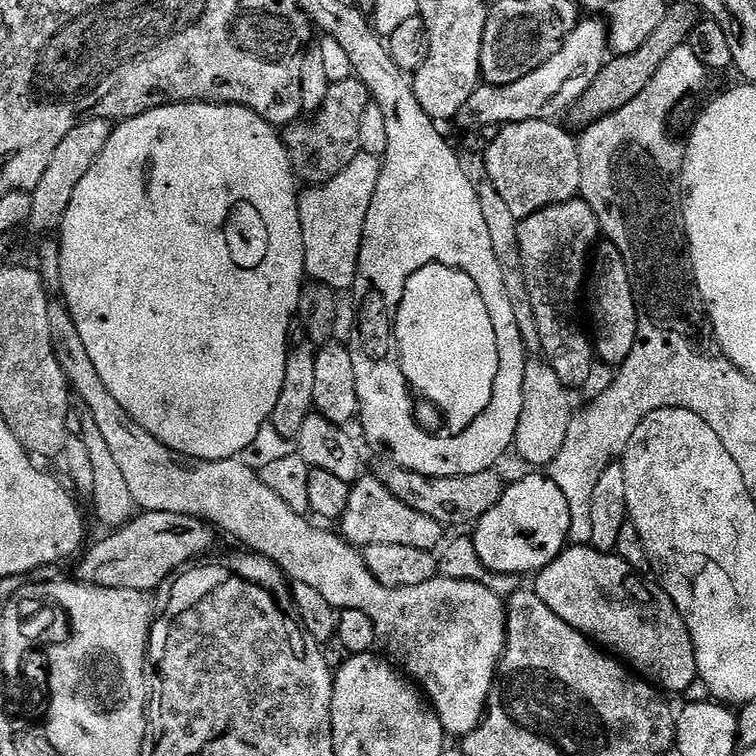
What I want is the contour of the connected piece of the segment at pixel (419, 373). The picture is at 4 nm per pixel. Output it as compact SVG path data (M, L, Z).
M429 260L428 263L421 264L418 268L412 269L412 272L409 272L408 276L405 276L404 285L400 290L400 296L396 300L395 306L390 305L387 307L387 310L389 312L402 310L400 312L400 322L398 322L398 332L400 334L393 335L393 347L396 348L397 359L402 358L401 366L407 370L406 375L410 386L418 386L420 392L422 392L422 396L428 398L428 400L432 400L442 410L442 426L446 426L446 440L459 440L460 436L468 431L468 428L472 428L472 425L476 424L476 421L480 420L481 416L484 416L489 408L492 408L493 397L496 396L496 380L501 372L500 347L499 341L496 339L496 326L493 324L491 309L488 308L484 292L480 290L475 277L472 276L472 273L465 272L464 270L444 270L444 268L446 266L434 264L434 260Z

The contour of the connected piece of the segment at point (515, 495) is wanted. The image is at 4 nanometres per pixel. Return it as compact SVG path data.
M551 475L524 476L505 487L502 498L481 520L471 533L478 558L501 577L524 576L540 572L564 551L569 543L570 506L566 494L558 490Z

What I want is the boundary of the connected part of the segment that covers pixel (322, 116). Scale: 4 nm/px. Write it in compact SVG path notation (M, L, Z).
M353 78L329 84L328 93L319 110L311 118L293 123L283 133L284 148L288 151L297 181L308 186L319 186L342 174L342 170L354 162L361 152L358 130L362 127L362 114L366 114L369 103L368 91L361 80Z

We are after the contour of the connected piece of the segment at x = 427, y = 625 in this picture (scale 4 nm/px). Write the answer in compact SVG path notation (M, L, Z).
M52 302L48 306L48 314L50 316L50 342L54 346L54 354L58 358L58 362L62 366L62 370L68 379L69 389L74 393L75 399L86 406L86 410L90 410L90 414L94 418L95 425L98 426L98 431L102 433L102 438L106 441L106 447L110 450L110 455L114 457L114 463L118 465L120 473L126 482L127 489L134 498L137 509L145 512L165 512L166 514L186 514L193 516L199 520L203 520L205 524L213 529L225 532L228 536L233 536L236 540L241 540L243 547L249 552L256 553L257 556L264 556L267 560L273 560L280 567L281 572L289 581L305 584L313 590L318 590L318 594L322 594L322 598L326 598L326 602L330 602L330 606L334 606L337 610L349 608L350 610L362 610L362 614L366 614L366 618L370 618L370 622L374 622L374 634L376 635L377 645L382 649L383 655L397 669L403 670L419 687L422 689L423 695L426 697L427 703L430 705L436 717L442 722L445 733L449 737L457 736L463 738L480 725L480 720L484 717L484 709L488 707L488 695L492 692L492 686L496 683L496 669L500 667L500 655L504 652L504 627L508 621L506 615L506 604L496 593L495 587L487 588L478 582L466 582L465 580L455 580L454 578L446 578L445 576L437 575L435 580L430 582L422 582L422 586L406 586L405 588L387 588L382 586L382 582L378 582L378 578L374 578L374 574L370 574L370 570L366 570L366 562L362 555L361 549L354 548L352 545L344 541L343 536L335 531L327 532L319 523L313 522L307 515L290 510L286 506L286 502L282 502L282 498L278 498L278 494L274 494L274 490L270 490L268 486L262 483L259 475L252 471L250 466L243 463L240 458L235 460L195 460L189 456L178 454L174 450L170 450L166 446L162 446L162 442L158 442L150 434L146 434L146 430L142 430L142 426L138 426L132 421L128 415L122 410L122 406L118 406L118 402L114 402L114 394L110 394L110 390L106 390L106 386L102 386L102 378L98 378L98 374L94 370L94 362L90 362L90 354L86 354L86 345L82 343L82 337L78 334L78 326L74 326L74 318L68 312L67 304L63 302Z

